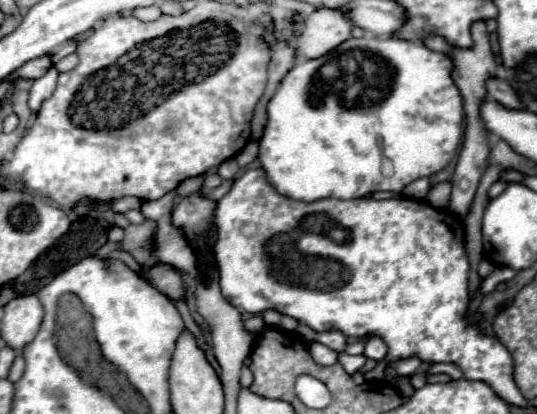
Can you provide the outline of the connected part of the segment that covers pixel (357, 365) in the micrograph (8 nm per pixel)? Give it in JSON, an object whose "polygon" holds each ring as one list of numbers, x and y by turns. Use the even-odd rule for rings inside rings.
{"polygon":[[340,353,340,357,338,357,338,361,342,363,342,367,350,373,350,375,354,375,354,373,358,373,362,367,364,367,364,363,366,363,366,357,364,355,346,355,346,353]]}

